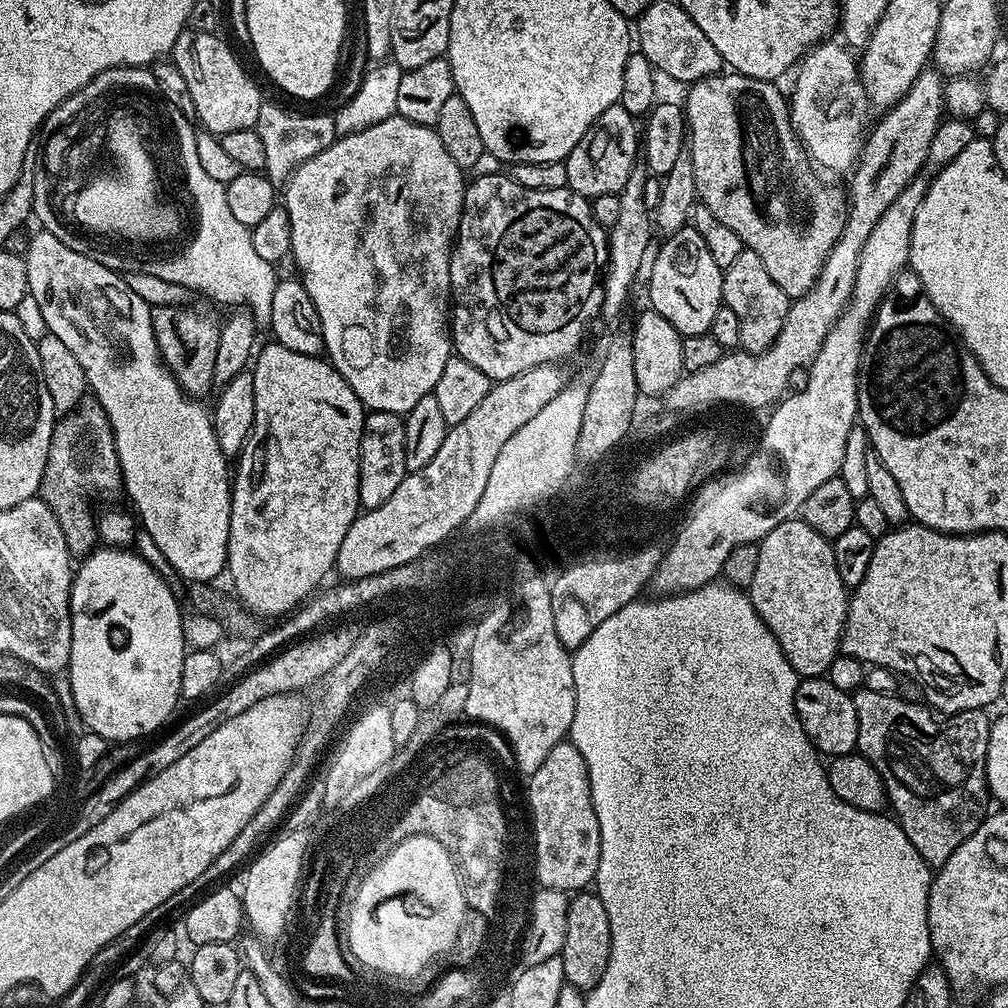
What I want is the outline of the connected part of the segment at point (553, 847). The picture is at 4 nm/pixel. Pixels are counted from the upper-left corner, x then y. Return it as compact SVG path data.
M561 742L550 750L542 766L527 777L526 783L528 808L532 811L530 829L534 841L534 876L539 887L569 894L587 889L596 879L602 838L598 830L598 814L594 814L586 758L582 758L570 742Z

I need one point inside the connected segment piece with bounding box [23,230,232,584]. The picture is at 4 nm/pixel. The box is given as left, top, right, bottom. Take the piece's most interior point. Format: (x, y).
(178, 478)

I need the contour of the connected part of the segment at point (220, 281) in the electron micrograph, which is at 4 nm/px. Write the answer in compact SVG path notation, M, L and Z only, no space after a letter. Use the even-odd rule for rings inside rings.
M178 128L180 132L180 144L182 144L182 158L186 164L186 170L190 170L190 180L198 180L192 188L198 208L200 208L200 236L194 242L194 246L188 246L186 242L182 248L174 248L174 244L162 244L158 248L158 260L160 264L155 268L159 276L167 276L170 282L182 286L186 290L192 288L196 292L205 292L212 300L227 306L243 306L251 312L256 320L257 329L271 329L270 305L274 302L274 290L278 283L273 264L264 259L254 250L254 242L249 228L237 222L234 213L226 202L226 187L219 184L210 173L204 169L200 161L200 148L196 145L197 129Z

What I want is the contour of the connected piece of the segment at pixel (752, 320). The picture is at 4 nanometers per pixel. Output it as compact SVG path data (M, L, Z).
M744 248L742 254L726 269L723 269L724 281L722 282L722 303L734 310L738 318L738 326L742 329L740 348L745 352L764 352L778 338L782 330L782 322L786 322L786 314L790 298L776 285L774 278L766 270L762 258L754 254L754 250Z

